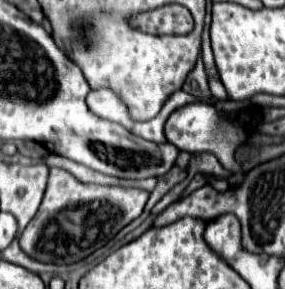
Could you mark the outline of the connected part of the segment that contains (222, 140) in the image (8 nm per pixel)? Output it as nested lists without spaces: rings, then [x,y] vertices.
[[[192,102],[192,104],[182,106],[180,110],[176,110],[168,116],[168,122],[164,124],[164,134],[166,134],[166,140],[172,142],[178,150],[213,153],[224,168],[234,172],[234,176],[228,180],[230,184],[236,184],[242,180],[244,172],[234,157],[236,146],[240,142],[246,142],[246,132],[242,128],[230,124],[228,118],[224,118],[214,106],[202,104],[202,102]]]

